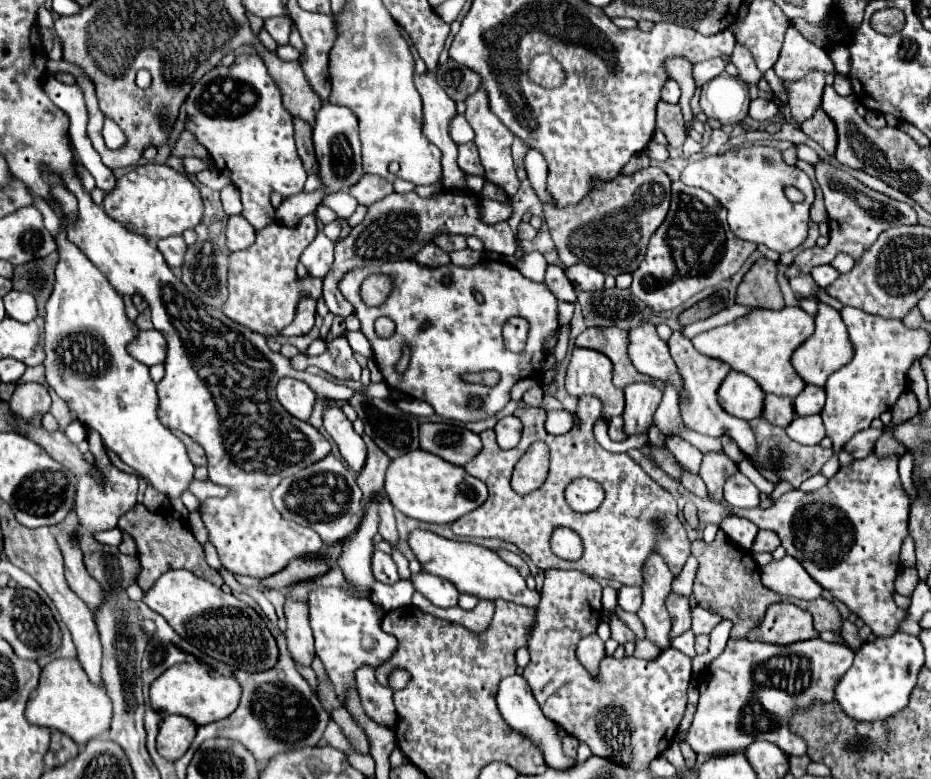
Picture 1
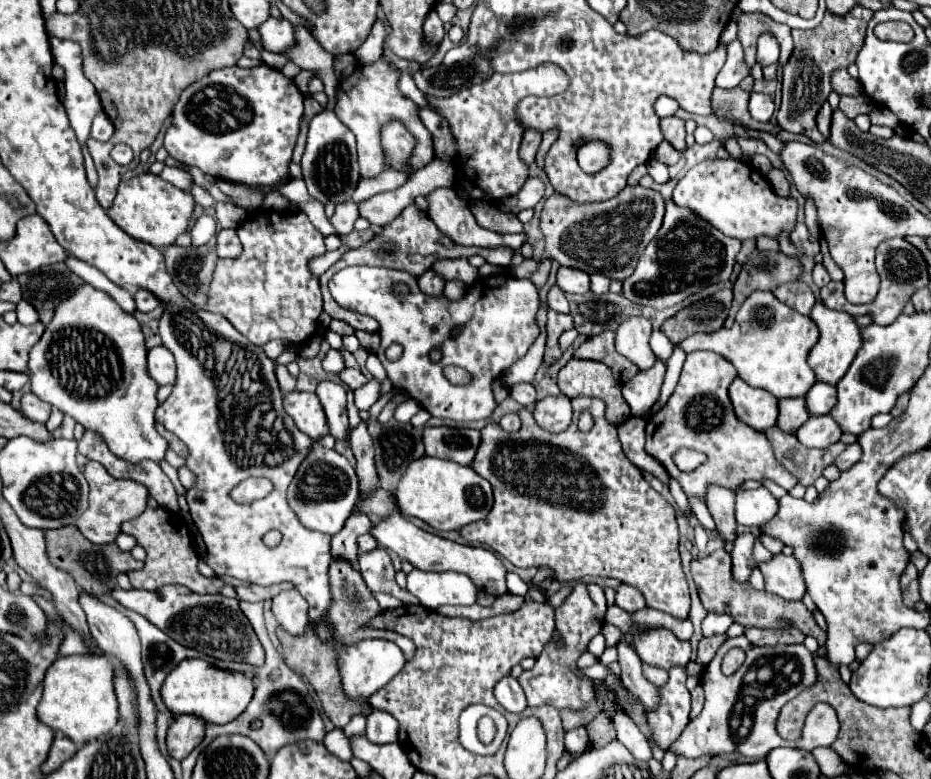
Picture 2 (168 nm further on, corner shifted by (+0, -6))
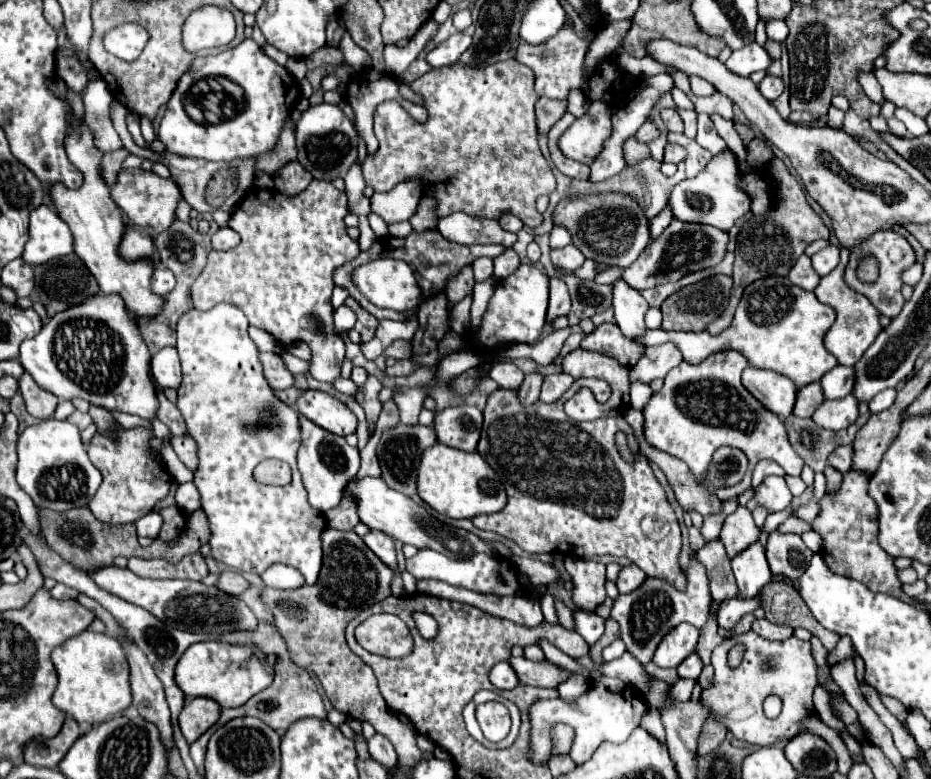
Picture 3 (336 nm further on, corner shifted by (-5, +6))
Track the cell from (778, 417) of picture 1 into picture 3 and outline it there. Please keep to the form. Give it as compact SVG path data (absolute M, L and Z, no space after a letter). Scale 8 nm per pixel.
M818 382L802 386L798 390L796 396L796 404L794 404L794 416L798 418L810 418L810 414L824 402L824 394Z

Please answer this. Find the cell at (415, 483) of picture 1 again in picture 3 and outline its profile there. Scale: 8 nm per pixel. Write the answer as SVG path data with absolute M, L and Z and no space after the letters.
M434 444L422 454L418 468L418 496L448 518L474 518L478 514L498 512L506 506L506 490L488 462L478 452L462 452L444 444Z

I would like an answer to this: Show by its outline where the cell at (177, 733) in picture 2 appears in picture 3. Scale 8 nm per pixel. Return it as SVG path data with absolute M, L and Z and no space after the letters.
M192 698L184 704L178 724L188 744L196 742L216 720L220 718L220 706L210 698Z

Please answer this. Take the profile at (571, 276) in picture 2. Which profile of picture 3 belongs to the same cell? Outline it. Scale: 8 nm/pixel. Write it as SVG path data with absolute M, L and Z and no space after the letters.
M568 244L562 250L552 250L550 258L552 258L552 262L558 268L564 268L564 270L570 270L570 272L578 270L584 264L584 260L586 260L586 258L582 258L582 252L576 246L572 246L572 244Z

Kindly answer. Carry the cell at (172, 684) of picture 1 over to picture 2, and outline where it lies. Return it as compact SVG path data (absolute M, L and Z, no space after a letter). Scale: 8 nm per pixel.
M183 660L163 682L161 696L173 714L197 714L209 724L227 724L235 720L253 698L253 680L243 672L229 672L209 666L205 660Z

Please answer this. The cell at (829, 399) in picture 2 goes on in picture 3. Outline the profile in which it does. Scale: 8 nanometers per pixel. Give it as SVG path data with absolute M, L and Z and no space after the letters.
M834 366L828 374L820 380L822 392L826 400L838 400L852 392L854 386L854 368L848 366Z

